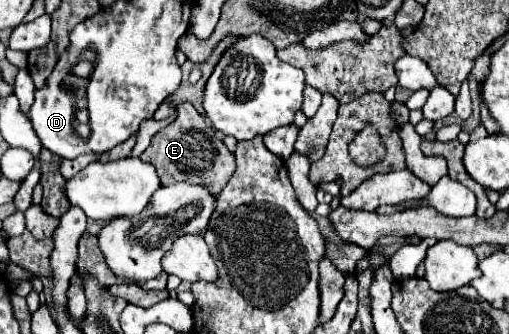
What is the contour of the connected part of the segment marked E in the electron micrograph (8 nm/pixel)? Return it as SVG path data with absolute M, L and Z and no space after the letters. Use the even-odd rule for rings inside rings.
M189 102L179 104L177 118L153 136L149 148L143 152L143 162L151 162L157 168L163 186L181 180L203 184L211 190L213 196L223 190L227 178L231 178L231 174L235 172L235 156L227 150L223 140L219 140L217 130L209 124L209 120L201 116Z

